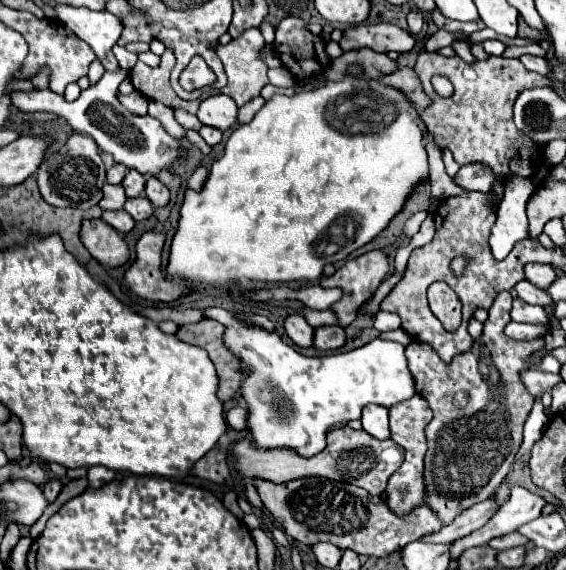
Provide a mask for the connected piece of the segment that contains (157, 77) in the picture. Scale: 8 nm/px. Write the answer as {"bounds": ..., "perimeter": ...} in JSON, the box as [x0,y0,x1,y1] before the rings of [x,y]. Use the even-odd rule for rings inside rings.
{"bounds":[130,48,201,114],"perimeter":[[[170,48],[164,50],[162,54],[162,62],[160,66],[156,68],[150,68],[142,62],[138,62],[132,70],[130,70],[130,82],[134,84],[134,88],[138,92],[142,92],[146,98],[150,100],[158,100],[162,102],[164,106],[168,108],[174,108],[174,110],[186,110],[190,114],[196,114],[201,102],[200,99],[192,100],[192,102],[186,102],[186,100],[180,100],[174,90],[170,88],[170,70],[172,66],[175,66],[176,58],[174,52]]]}

